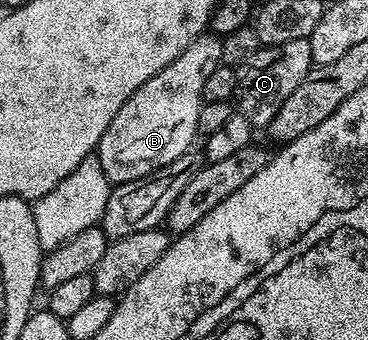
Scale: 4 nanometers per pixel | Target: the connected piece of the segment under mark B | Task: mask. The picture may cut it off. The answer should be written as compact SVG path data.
M212 33L202 34L177 59L170 61L166 69L154 73L154 77L150 77L150 81L138 88L128 98L126 105L122 105L118 113L114 113L114 121L110 121L106 133L102 133L98 148L98 158L109 184L135 183L147 179L160 168L170 165L170 161L189 154L191 147L188 146L191 145L192 139L197 138L198 109L205 103L206 80L218 66L221 66L220 39Z

